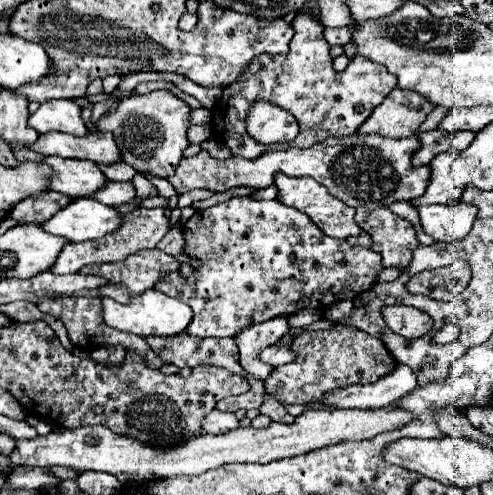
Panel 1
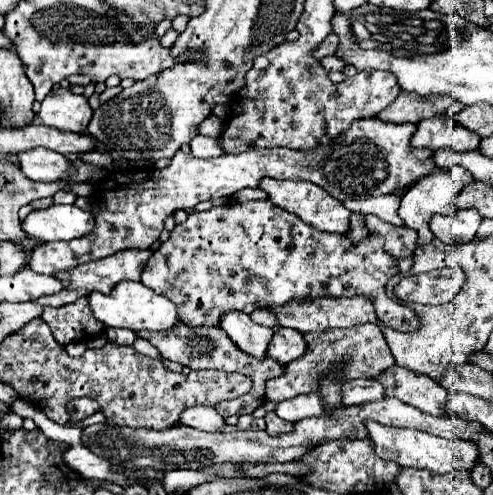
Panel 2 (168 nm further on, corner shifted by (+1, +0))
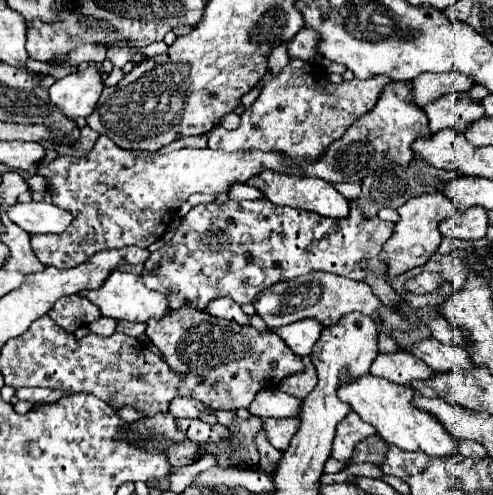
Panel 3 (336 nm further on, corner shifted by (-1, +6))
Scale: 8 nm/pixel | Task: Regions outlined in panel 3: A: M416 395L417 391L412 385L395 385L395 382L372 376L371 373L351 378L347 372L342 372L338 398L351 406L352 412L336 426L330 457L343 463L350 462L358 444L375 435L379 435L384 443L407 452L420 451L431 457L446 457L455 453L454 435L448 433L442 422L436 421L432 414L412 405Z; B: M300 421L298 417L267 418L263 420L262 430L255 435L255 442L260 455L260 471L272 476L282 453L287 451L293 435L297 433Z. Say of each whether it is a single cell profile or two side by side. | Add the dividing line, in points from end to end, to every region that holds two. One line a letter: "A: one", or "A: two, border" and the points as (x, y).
A: two, border (352, 411), (370, 423), (377, 434)
B: two, border (262, 429), (265, 430), (267, 440), (282, 452)

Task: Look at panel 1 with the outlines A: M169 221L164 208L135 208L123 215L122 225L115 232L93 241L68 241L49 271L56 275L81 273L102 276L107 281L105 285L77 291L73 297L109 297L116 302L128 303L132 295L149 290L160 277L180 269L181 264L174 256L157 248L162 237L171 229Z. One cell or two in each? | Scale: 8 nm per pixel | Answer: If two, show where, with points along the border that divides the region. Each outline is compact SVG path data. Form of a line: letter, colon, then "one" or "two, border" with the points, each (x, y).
A: two, border (156, 248), (142, 248), (120, 261), (84, 265), (79, 272)

